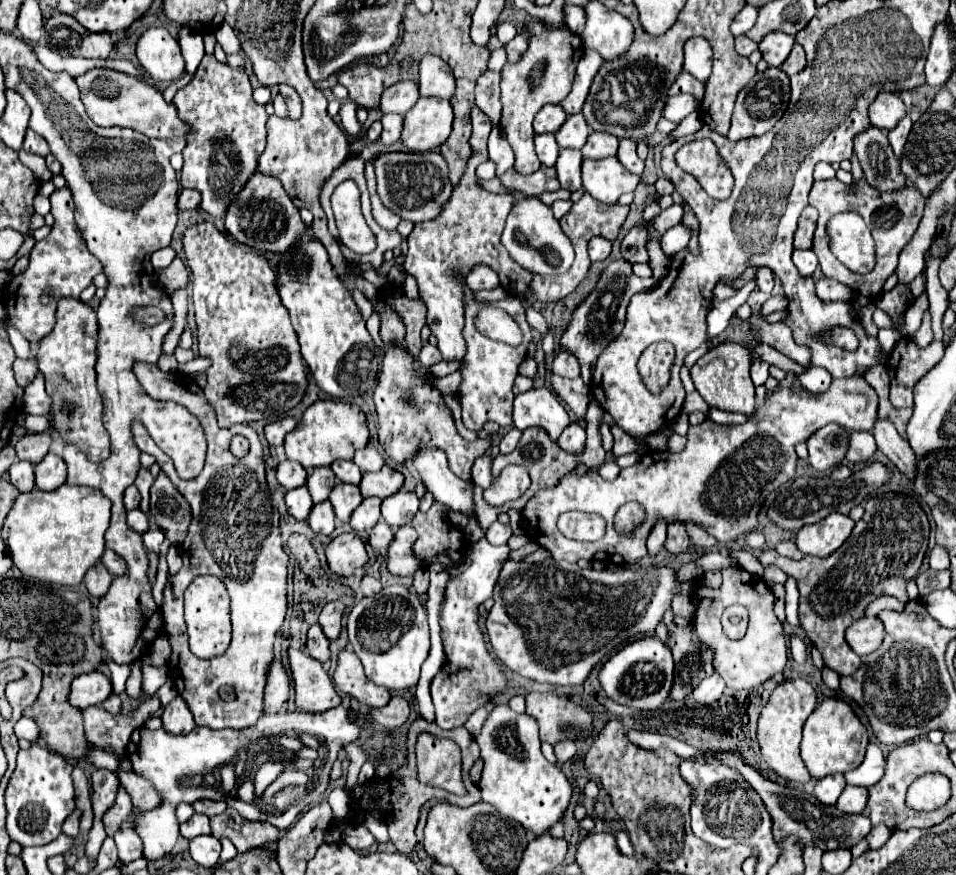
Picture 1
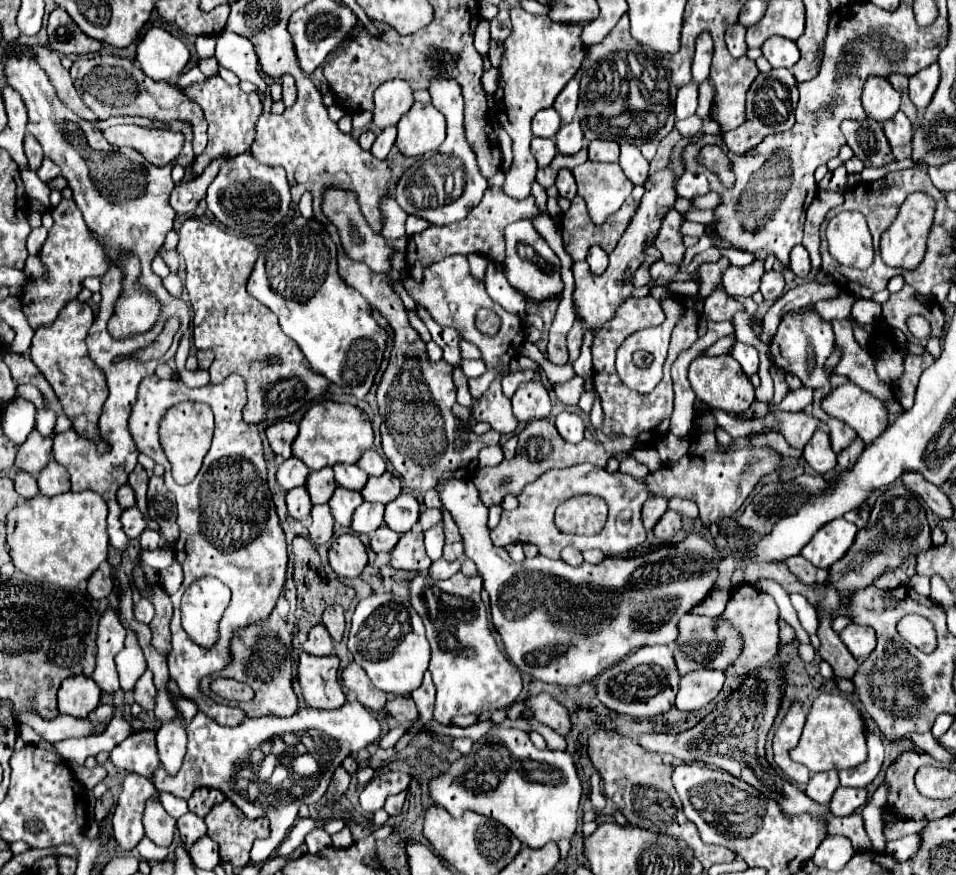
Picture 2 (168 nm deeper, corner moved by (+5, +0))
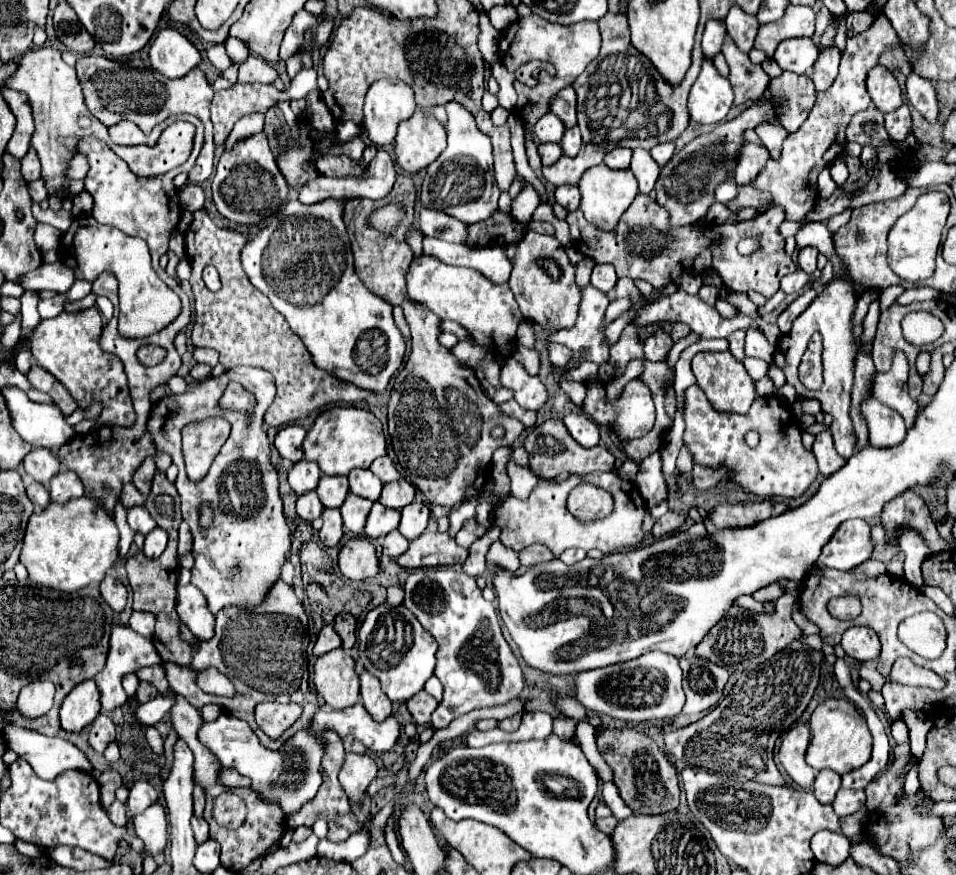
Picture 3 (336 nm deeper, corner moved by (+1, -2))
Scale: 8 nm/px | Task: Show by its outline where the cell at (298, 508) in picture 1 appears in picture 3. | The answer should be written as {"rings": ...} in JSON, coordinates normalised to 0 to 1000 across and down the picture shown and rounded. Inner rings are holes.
{"rings":[[[323,561],[323,563],[317,563],[313,570],[311,570],[311,589],[319,595],[327,595],[336,589],[338,584],[338,577],[332,568],[329,561]]]}

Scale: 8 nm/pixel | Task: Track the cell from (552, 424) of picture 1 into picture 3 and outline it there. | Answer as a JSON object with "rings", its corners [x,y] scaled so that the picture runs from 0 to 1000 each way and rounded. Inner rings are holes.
{"rings":[[[530,410],[524,419],[524,440],[539,447],[539,458],[553,470],[564,470],[572,461],[572,445],[564,435],[564,431],[553,429],[545,415],[539,410]]]}

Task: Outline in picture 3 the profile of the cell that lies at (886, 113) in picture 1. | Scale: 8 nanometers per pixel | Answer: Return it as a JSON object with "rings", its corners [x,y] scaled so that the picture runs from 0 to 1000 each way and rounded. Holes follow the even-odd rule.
{"rings":[[[922,74],[913,77],[907,86],[907,104],[911,115],[915,118],[915,122],[922,129],[930,129],[936,127],[938,122],[945,120],[945,111],[942,111],[942,99],[938,95],[938,90]]]}

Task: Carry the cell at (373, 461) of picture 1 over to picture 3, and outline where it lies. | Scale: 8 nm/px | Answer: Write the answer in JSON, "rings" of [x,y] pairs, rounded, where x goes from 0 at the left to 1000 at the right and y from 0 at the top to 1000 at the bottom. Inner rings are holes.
{"rings":[[[401,520],[399,525],[392,525],[392,529],[386,534],[401,552],[407,552],[407,550],[413,550],[417,547],[417,538],[413,536],[413,531],[409,529],[409,525],[405,520]]]}

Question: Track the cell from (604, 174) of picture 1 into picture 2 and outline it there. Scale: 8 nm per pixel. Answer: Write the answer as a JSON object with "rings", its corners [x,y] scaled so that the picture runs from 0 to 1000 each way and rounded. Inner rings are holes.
{"rings":[[[614,184],[599,193],[599,202],[622,257],[631,257],[637,246],[645,243],[662,218],[662,209],[654,202],[647,186]]]}

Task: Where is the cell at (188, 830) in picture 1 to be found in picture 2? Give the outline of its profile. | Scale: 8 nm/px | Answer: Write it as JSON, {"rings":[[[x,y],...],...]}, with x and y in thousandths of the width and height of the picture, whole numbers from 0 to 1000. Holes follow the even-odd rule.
{"rings":[[[196,929],[189,936],[185,936],[185,947],[187,947],[189,961],[196,968],[200,968],[206,959],[214,957],[214,952],[217,952],[217,945],[214,945],[212,936],[206,934],[206,931],[202,931],[202,929]]]}

